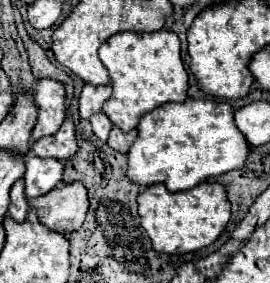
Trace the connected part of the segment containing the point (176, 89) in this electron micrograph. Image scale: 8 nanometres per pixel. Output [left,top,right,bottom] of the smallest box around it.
[100,31,188,133]

